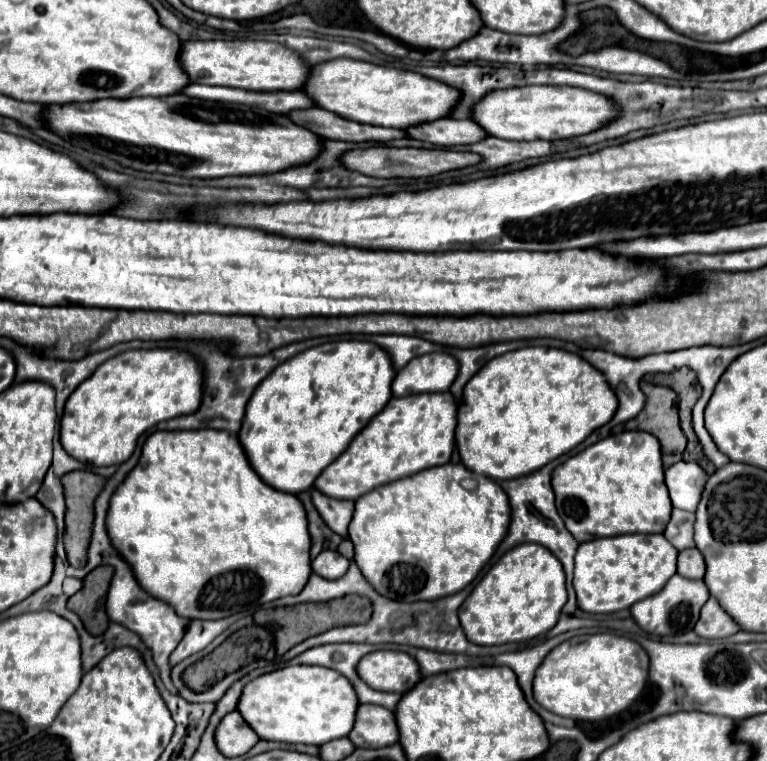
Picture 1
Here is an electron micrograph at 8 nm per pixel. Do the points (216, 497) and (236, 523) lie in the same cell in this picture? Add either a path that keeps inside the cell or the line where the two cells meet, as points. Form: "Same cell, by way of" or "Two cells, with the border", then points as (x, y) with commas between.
Same cell, by way of (234, 508), (234, 522)

